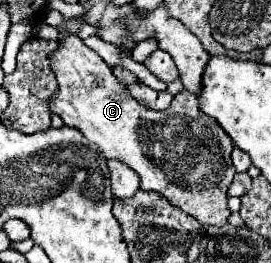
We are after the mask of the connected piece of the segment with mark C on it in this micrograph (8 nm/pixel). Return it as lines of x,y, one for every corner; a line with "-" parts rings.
67,36
59,44
59,50
51,56
51,68
59,82
59,92
49,100
49,108
53,114
61,116
63,122
71,128
81,130
89,142
97,144
105,158
115,158
129,168
133,168
141,178
141,190
153,190
161,194
169,204
177,206
185,214
197,218
203,226
223,226
229,220
227,208
227,188
235,176
235,166
231,162
233,142
229,134
217,124
215,118
207,116
199,110
199,98
189,90
181,90
171,106
163,112
149,110
141,106
135,98
129,96
125,84
113,76
111,68
105,60
91,48
83,44
77,36

